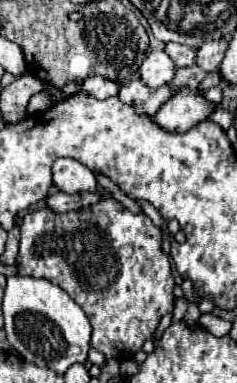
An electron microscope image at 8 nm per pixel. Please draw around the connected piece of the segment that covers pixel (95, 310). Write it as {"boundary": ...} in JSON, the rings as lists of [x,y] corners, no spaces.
{"boundary":[[[102,198],[84,210],[66,214],[56,214],[48,208],[30,212],[24,216],[20,232],[20,252],[16,258],[18,274],[50,280],[68,292],[70,298],[86,312],[92,324],[92,348],[102,352],[108,360],[132,358],[138,350],[142,350],[144,342],[154,336],[162,316],[174,310],[174,278],[170,272],[170,262],[160,250],[160,230],[146,214],[132,214],[118,200]]]}

